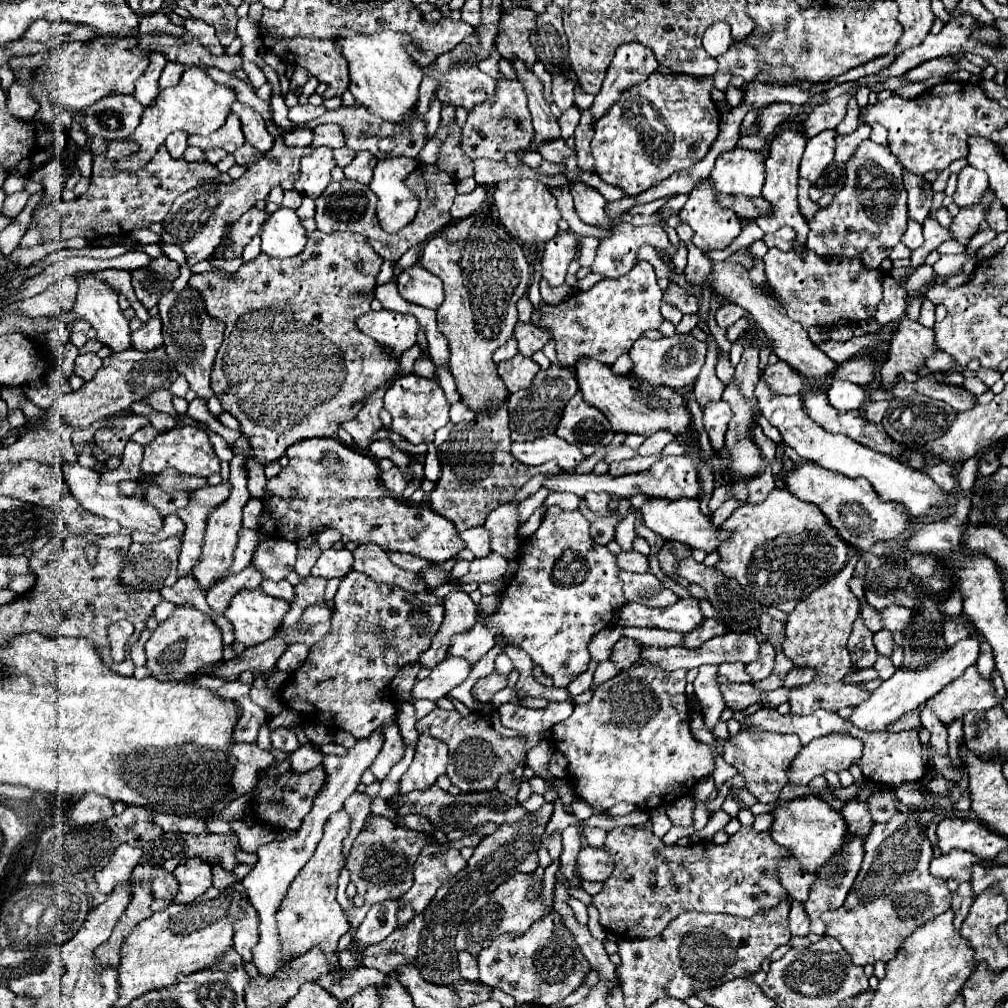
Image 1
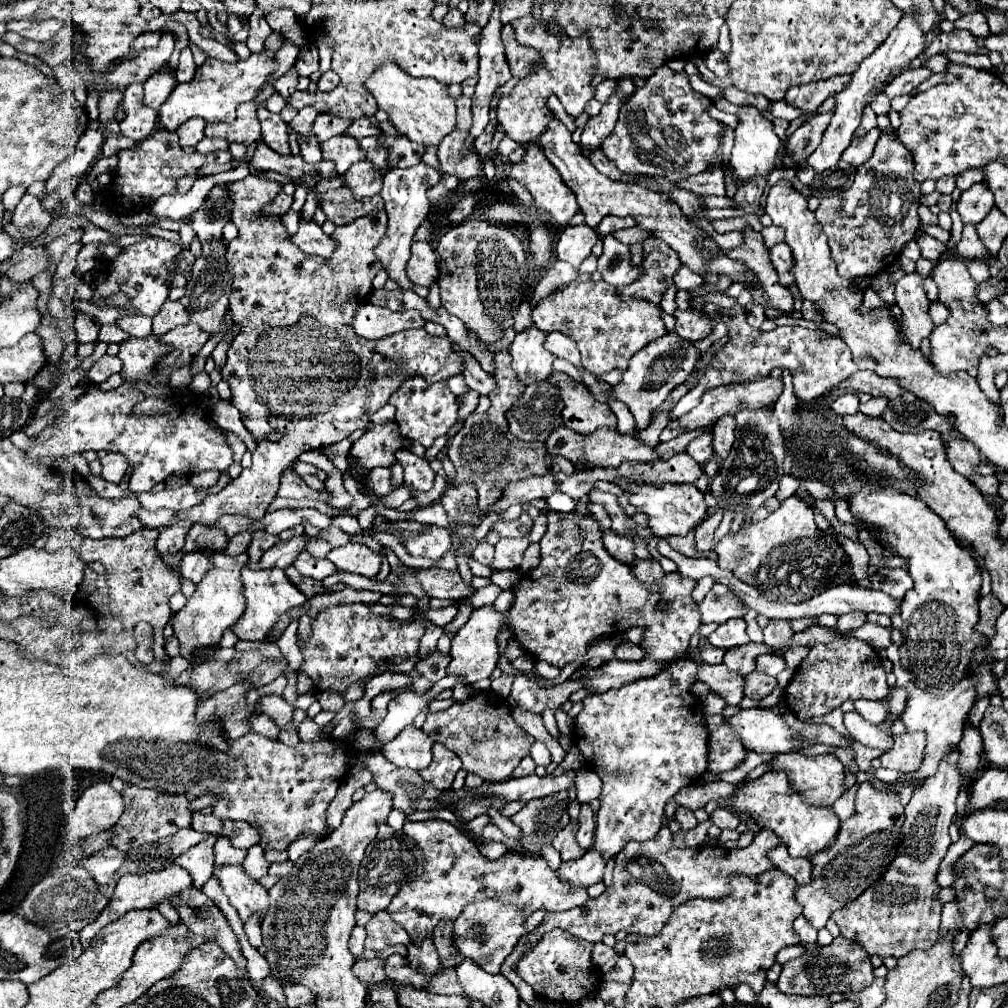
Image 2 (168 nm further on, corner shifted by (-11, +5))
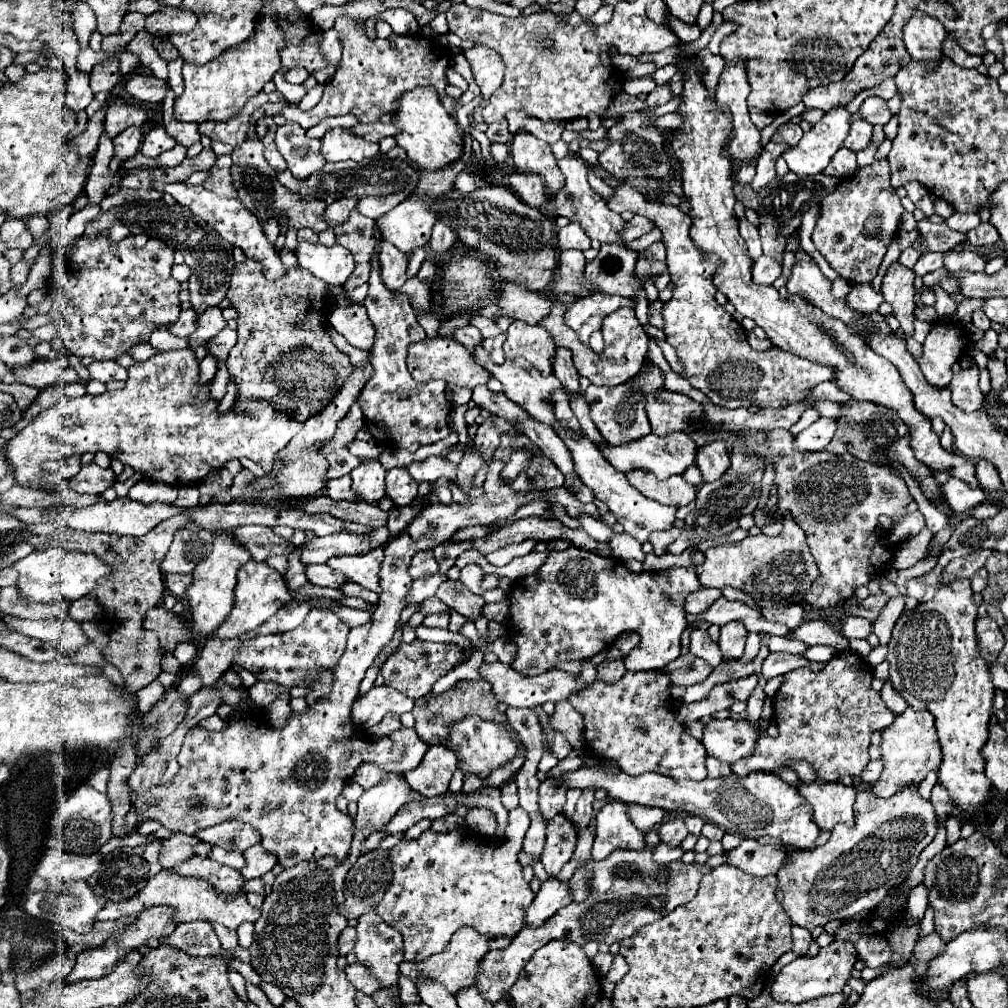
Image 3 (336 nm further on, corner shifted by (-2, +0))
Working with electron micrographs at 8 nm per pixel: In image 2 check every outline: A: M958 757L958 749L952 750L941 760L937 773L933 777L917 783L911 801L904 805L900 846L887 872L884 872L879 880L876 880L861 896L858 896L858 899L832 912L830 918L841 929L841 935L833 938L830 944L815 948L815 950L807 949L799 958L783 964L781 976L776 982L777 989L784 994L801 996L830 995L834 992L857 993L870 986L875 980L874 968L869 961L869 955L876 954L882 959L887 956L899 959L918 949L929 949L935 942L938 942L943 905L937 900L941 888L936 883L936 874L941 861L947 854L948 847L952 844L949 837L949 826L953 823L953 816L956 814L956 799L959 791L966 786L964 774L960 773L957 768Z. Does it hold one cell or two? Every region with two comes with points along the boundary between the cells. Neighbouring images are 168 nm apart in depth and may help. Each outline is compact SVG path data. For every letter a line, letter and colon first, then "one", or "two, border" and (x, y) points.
A: two, border (841, 935), (852, 938), (868, 955)

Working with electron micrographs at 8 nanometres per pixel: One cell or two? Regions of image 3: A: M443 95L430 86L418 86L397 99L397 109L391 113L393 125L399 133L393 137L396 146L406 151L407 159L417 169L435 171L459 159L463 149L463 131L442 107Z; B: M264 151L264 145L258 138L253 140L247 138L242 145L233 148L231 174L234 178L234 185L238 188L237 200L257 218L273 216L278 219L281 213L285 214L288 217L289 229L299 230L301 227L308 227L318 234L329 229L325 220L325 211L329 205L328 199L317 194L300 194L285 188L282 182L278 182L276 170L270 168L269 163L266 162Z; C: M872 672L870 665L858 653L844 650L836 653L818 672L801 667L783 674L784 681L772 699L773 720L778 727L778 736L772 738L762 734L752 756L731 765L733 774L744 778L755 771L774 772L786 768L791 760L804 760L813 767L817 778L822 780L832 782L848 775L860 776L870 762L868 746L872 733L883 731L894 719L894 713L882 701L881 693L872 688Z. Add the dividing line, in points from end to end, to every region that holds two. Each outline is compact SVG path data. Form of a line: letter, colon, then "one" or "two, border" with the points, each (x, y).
A: one
B: one
C: one

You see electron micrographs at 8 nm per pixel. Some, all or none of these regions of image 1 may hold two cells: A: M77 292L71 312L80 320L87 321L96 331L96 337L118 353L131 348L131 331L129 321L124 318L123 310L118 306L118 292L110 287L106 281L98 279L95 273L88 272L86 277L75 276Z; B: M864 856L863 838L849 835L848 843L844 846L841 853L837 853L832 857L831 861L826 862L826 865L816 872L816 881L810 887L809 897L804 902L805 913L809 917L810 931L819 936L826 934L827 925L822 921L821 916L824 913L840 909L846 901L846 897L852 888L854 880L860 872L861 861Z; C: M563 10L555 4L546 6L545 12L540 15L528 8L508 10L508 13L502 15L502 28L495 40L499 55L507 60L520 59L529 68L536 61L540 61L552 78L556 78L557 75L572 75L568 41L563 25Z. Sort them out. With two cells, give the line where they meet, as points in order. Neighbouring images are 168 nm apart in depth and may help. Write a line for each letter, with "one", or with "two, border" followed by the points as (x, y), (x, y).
A: one
B: one
C: two, border (538, 14), (529, 34), (529, 41), (537, 60)

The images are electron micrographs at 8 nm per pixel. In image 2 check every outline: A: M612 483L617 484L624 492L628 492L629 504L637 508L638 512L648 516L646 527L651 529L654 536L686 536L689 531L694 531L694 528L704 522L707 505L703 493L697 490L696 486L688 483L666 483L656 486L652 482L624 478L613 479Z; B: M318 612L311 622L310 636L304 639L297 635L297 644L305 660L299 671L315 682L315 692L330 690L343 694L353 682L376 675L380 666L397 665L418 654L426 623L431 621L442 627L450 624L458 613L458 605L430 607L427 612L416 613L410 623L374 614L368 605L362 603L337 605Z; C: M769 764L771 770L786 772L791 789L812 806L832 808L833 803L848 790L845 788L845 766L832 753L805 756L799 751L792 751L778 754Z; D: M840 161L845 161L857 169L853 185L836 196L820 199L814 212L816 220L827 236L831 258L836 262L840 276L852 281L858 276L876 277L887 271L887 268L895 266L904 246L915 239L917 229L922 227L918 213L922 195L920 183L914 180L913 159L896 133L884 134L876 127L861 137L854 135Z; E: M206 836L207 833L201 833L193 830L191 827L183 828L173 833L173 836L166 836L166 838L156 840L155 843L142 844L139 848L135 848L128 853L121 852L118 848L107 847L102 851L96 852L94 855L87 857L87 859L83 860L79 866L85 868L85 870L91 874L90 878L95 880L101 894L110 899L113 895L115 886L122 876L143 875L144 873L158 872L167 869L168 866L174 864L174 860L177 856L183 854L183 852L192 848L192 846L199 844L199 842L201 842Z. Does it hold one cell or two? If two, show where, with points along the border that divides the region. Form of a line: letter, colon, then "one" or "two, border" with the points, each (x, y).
A: one
B: one
C: one
D: two, border (882, 133), (876, 139), (870, 156), (858, 169)
E: two, border (126, 853), (125, 861), (109, 882), (104, 885), (98, 885)

